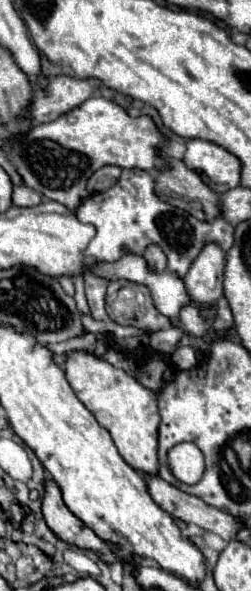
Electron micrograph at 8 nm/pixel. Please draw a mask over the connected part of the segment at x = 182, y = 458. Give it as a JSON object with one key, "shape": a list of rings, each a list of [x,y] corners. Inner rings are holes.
{"shape":[[[193,443],[175,445],[169,451],[169,463],[171,463],[173,475],[187,485],[197,483],[203,475],[203,469],[205,469],[203,453]]]}

